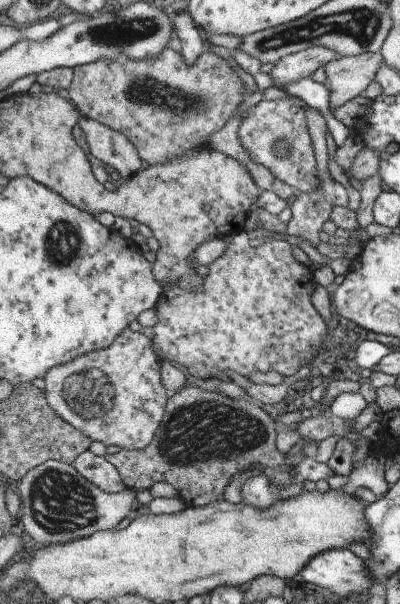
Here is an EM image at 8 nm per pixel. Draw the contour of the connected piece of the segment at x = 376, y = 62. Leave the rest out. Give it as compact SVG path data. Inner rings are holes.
M379 52L344 56L327 62L323 66L326 75L323 85L328 91L329 114L333 115L344 102L362 94L382 65L383 58Z

